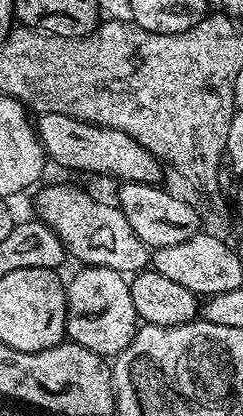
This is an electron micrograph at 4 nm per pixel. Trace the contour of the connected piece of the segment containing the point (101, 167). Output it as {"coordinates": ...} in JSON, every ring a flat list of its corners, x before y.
{"coordinates":[[44,113,36,119,38,139,46,151,47,160,58,167,67,167,70,171,92,171,100,175,115,175,118,181,131,183,161,184,163,164,140,145,128,133,111,127,101,127,76,117,64,117,64,113]]}

